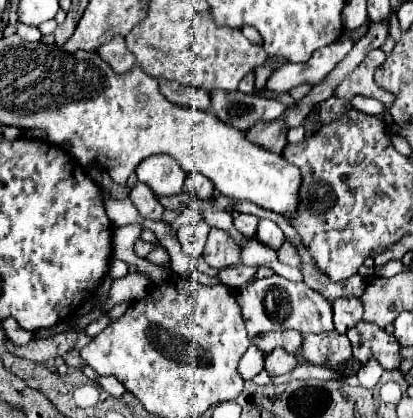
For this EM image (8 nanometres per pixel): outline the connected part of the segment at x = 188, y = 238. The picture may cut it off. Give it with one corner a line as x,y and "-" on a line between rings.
194,222
194,224
184,224
178,230
178,240
182,244
182,252
188,258
200,258
204,252
204,244
208,238
210,226
206,222

